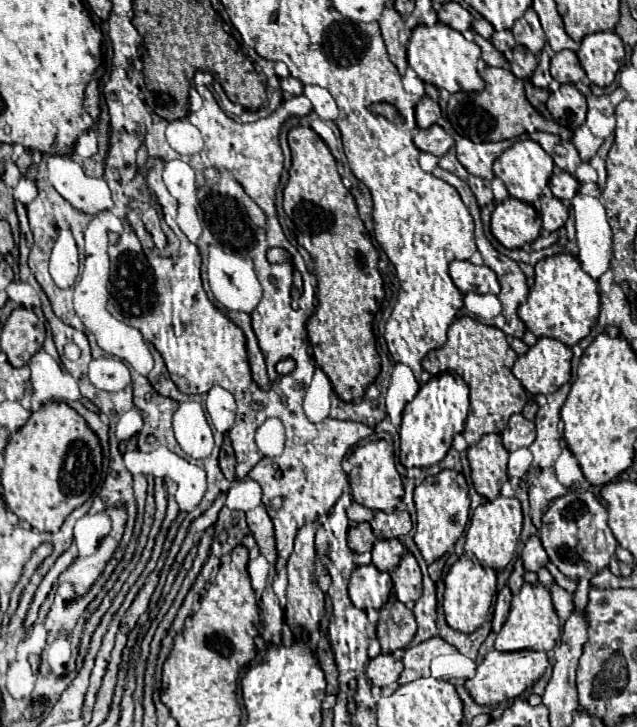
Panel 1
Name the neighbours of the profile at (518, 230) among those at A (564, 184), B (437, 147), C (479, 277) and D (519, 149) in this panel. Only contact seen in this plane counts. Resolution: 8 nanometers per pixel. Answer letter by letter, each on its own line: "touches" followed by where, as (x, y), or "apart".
A: apart
B: apart
C: apart
D: touches (520, 199)

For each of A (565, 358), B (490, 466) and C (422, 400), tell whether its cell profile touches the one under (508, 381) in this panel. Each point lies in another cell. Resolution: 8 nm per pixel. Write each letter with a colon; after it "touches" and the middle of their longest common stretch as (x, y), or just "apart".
A: touches (517, 377)
B: touches (484, 435)
C: touches (467, 387)

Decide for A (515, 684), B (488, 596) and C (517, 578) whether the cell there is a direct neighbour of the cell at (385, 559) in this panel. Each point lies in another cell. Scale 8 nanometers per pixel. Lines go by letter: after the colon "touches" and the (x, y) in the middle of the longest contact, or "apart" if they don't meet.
A: apart
B: apart
C: apart

